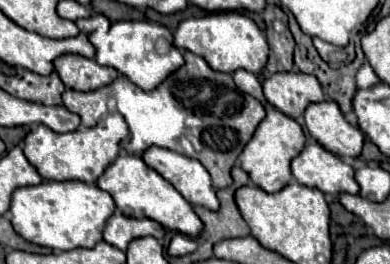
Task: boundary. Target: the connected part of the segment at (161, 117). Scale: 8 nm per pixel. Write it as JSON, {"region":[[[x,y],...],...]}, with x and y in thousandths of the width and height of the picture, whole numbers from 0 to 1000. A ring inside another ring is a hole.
{"region":[[[474,197],[474,242],[387,348],[372,348],[321,288],[305,288],[295,311],[264,333],[233,348],[167,341],[162,364],[167,409],[203,432],[218,485],[244,477],[259,439],[279,424],[279,379],[295,379],[295,417],[321,447],[331,477],[331,523],[310,530],[315,568],[356,591],[382,553],[408,553],[505,598],[536,644],[551,712],[582,712],[592,697],[592,636],[608,591],[644,530],[659,470],[679,447],[669,386],[608,341],[592,280],[541,265],[515,212],[500,212],[490,197]],[[479,500],[510,523],[510,538],[521,545],[515,576],[500,576],[490,538],[474,523]]]}

